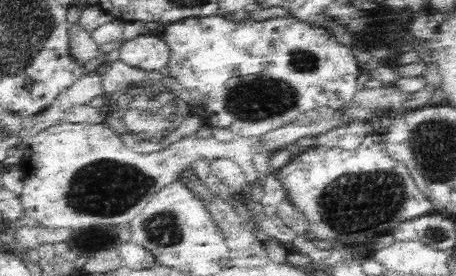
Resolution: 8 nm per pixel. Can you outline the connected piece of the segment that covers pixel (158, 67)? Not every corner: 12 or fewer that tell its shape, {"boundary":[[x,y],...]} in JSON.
{"boundary":[[150,29],[118,45],[119,60],[162,78],[170,50]]}

